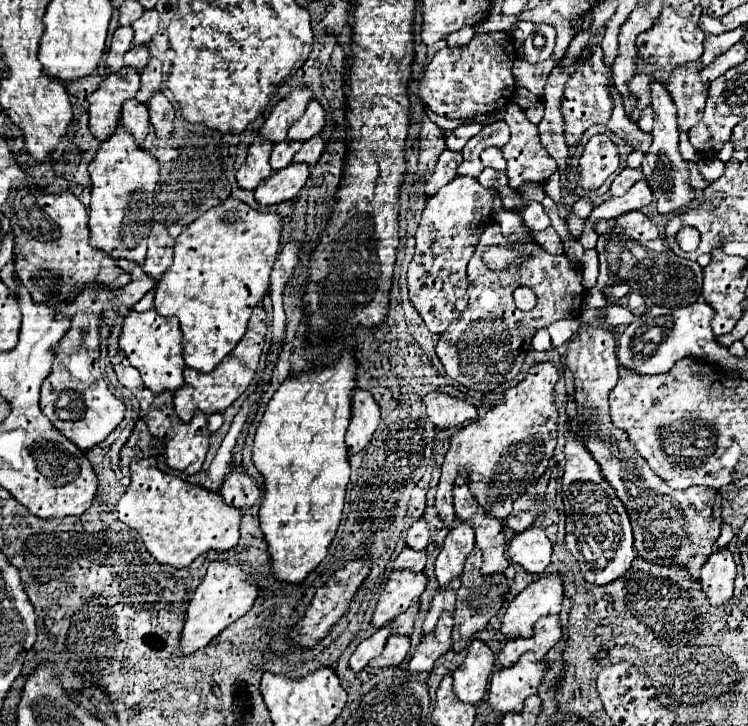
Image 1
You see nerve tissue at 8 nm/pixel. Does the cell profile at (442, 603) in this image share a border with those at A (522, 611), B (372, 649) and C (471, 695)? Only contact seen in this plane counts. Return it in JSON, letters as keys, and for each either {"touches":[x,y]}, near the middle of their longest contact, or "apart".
{"A":"apart","B":"apart","C":"apart"}

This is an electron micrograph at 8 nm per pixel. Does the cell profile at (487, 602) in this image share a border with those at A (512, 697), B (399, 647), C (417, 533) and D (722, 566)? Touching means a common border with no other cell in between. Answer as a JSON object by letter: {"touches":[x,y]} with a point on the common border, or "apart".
{"A":"apart","B":"apart","C":"apart","D":"apart"}

